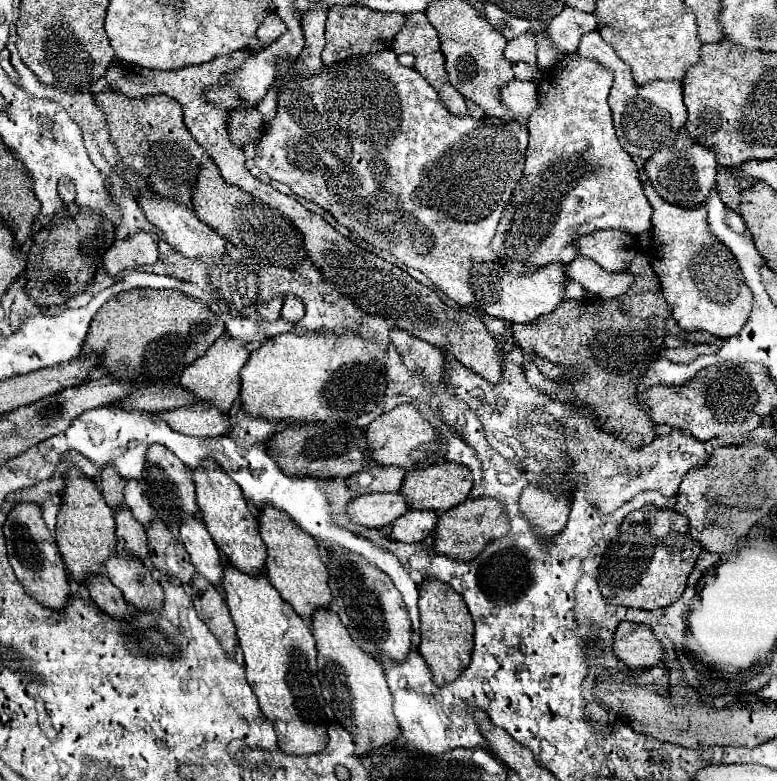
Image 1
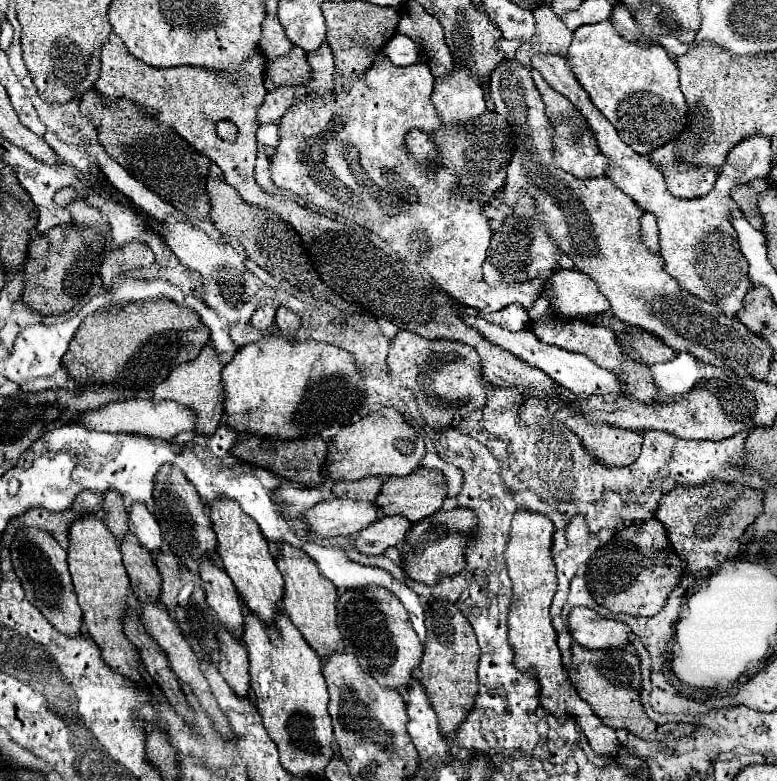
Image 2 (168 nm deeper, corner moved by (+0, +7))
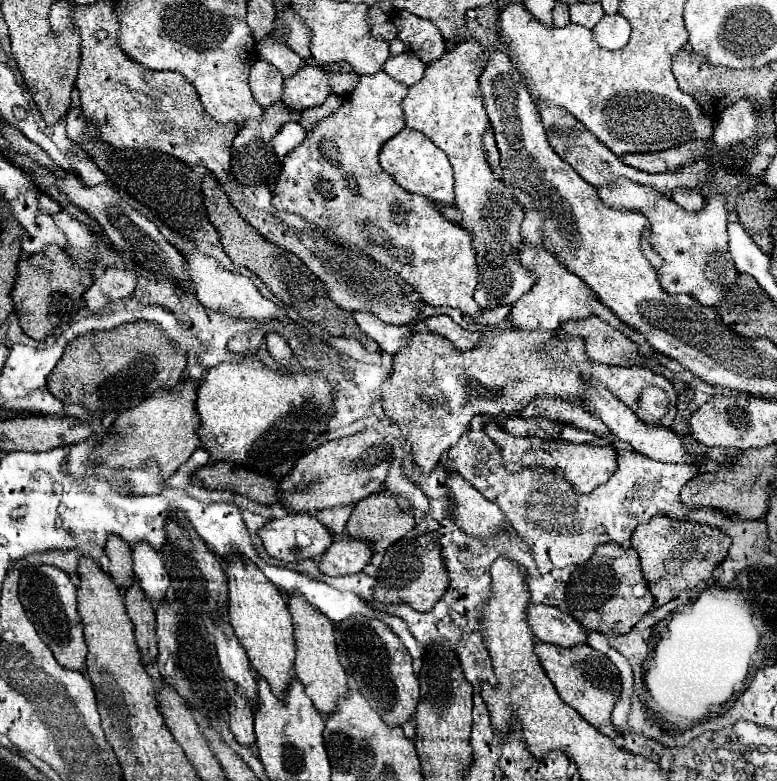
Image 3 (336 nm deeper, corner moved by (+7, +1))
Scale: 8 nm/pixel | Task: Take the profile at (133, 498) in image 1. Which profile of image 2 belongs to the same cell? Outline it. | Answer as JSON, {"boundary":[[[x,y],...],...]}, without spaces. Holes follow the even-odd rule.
{"boundary":[[[133,504],[129,512],[129,522],[131,522],[131,530],[137,536],[141,548],[145,548],[149,554],[159,554],[163,540],[161,540],[159,524],[151,516],[151,512],[141,504],[139,506]]]}

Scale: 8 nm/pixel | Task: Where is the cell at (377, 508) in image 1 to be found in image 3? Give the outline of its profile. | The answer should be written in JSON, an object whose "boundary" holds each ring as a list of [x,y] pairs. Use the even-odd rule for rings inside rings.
{"boundary":[[[304,512],[288,514],[280,520],[270,520],[258,534],[264,542],[266,552],[282,562],[298,562],[302,558],[320,558],[320,554],[324,554],[330,548],[330,544],[334,544],[336,540],[336,536],[332,536],[332,532],[324,524],[320,524],[314,516]]]}

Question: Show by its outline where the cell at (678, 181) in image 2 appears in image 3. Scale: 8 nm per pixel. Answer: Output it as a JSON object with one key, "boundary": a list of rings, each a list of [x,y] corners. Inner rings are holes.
{"boundary":[[[676,188],[672,192],[672,200],[676,204],[680,204],[688,212],[696,212],[696,210],[700,210],[704,206],[704,198],[702,198],[702,194],[698,190],[682,190],[682,188]]]}

